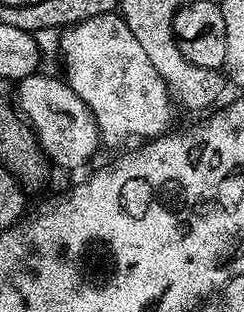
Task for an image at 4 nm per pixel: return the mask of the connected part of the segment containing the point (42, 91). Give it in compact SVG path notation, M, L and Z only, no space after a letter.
M36 72L18 79L17 110L25 119L26 125L35 132L39 147L52 163L75 170L83 166L101 146L99 129L91 110L73 92L73 88L62 77L54 78L51 74Z

